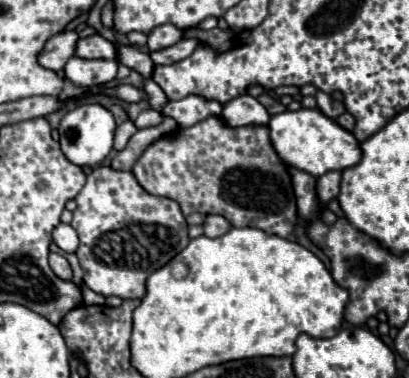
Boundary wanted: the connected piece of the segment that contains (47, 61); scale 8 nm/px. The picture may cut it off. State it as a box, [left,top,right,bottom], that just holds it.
[39,31,77,71]

